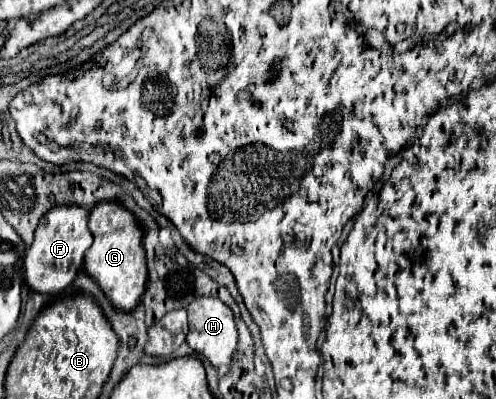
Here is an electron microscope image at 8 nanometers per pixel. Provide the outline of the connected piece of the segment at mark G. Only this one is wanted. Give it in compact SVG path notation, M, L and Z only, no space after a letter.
M101 202L91 210L89 230L95 236L95 242L85 254L83 268L85 272L103 288L111 304L123 312L131 312L141 300L147 284L147 266L145 266L145 248L143 248L143 230L135 216L117 202Z

